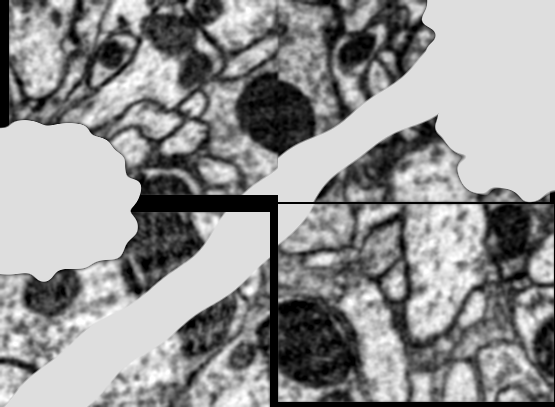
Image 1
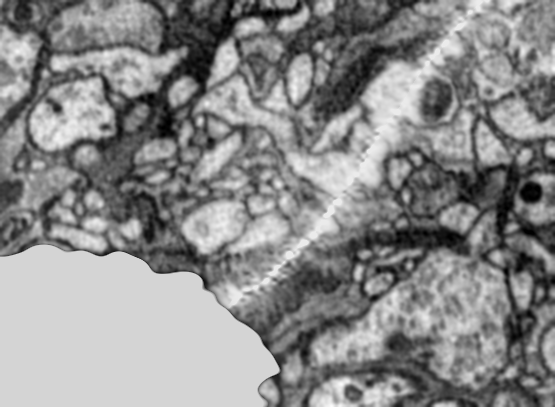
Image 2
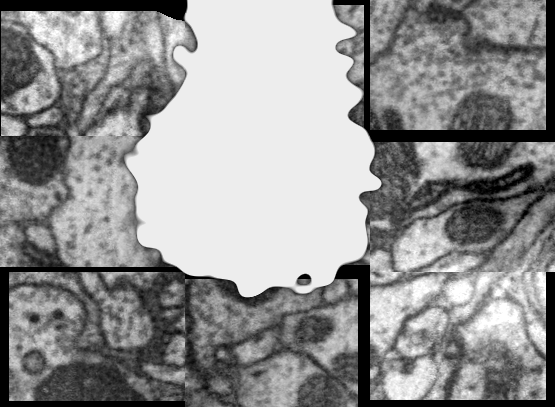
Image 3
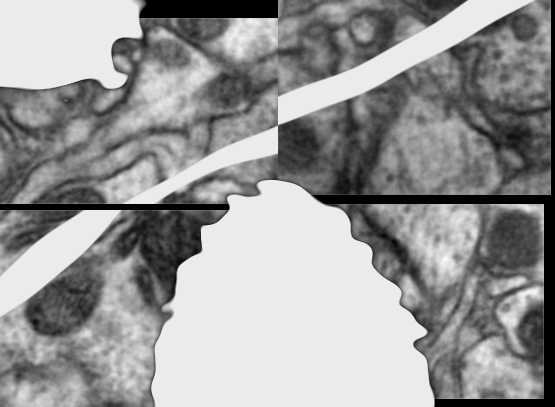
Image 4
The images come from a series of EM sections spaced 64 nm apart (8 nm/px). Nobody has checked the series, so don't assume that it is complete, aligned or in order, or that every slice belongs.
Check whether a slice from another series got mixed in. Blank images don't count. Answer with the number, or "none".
2

